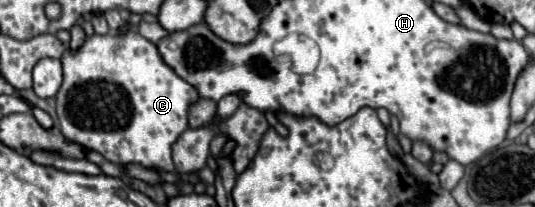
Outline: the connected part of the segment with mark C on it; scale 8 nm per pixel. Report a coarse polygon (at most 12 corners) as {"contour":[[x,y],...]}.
{"contour":[[153,42],[61,56],[59,130],[115,164],[173,170],[199,96]]}

